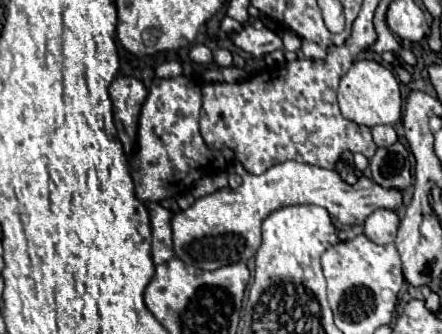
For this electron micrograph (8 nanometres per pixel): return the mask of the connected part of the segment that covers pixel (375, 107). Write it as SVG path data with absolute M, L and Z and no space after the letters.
M375 60L355 62L349 68L349 72L341 78L337 98L339 98L341 114L359 126L373 128L379 124L395 124L402 116L403 99L399 80L391 69L385 68Z

